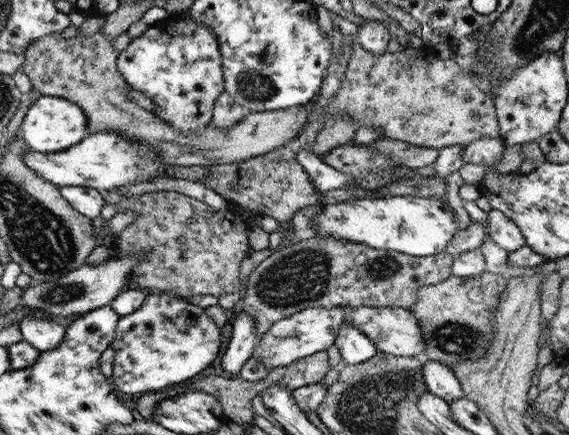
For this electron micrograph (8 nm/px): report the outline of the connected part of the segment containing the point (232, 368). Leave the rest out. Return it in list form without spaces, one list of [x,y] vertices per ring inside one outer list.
[[[243,312],[230,317],[227,327],[227,349],[221,358],[221,370],[225,374],[237,375],[252,356],[257,342],[256,331],[251,317]]]

